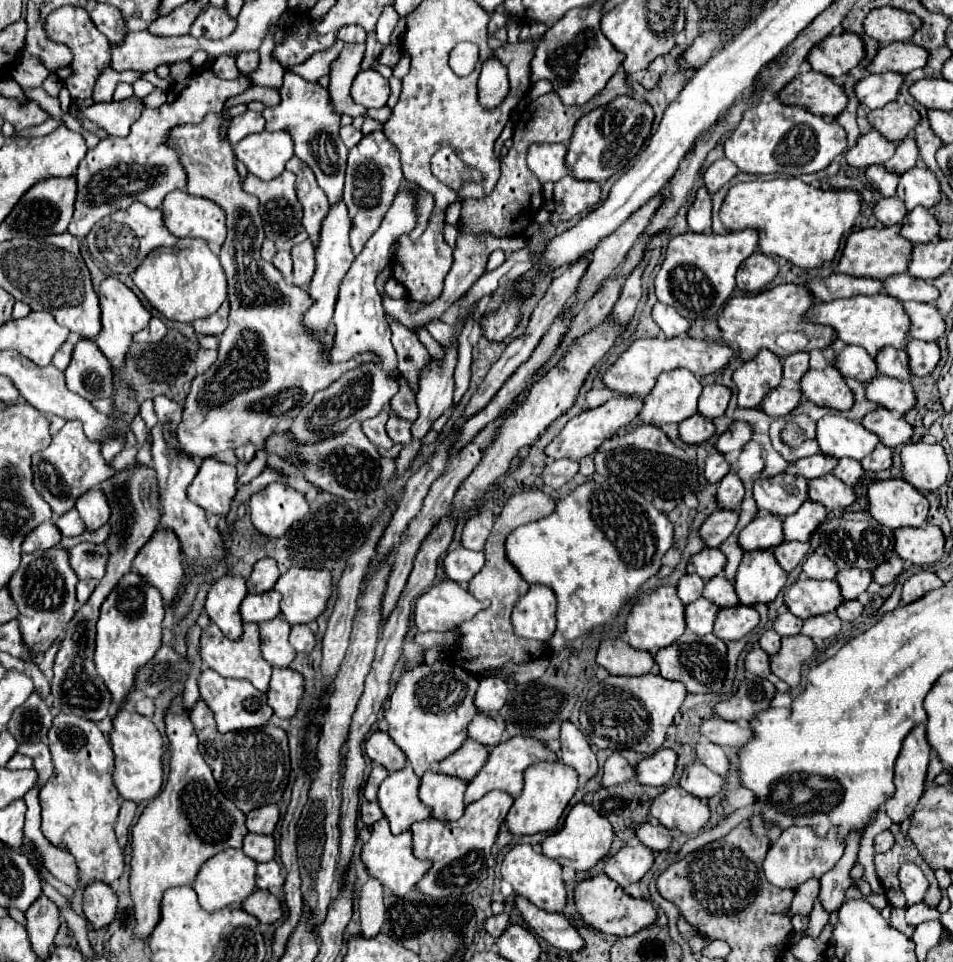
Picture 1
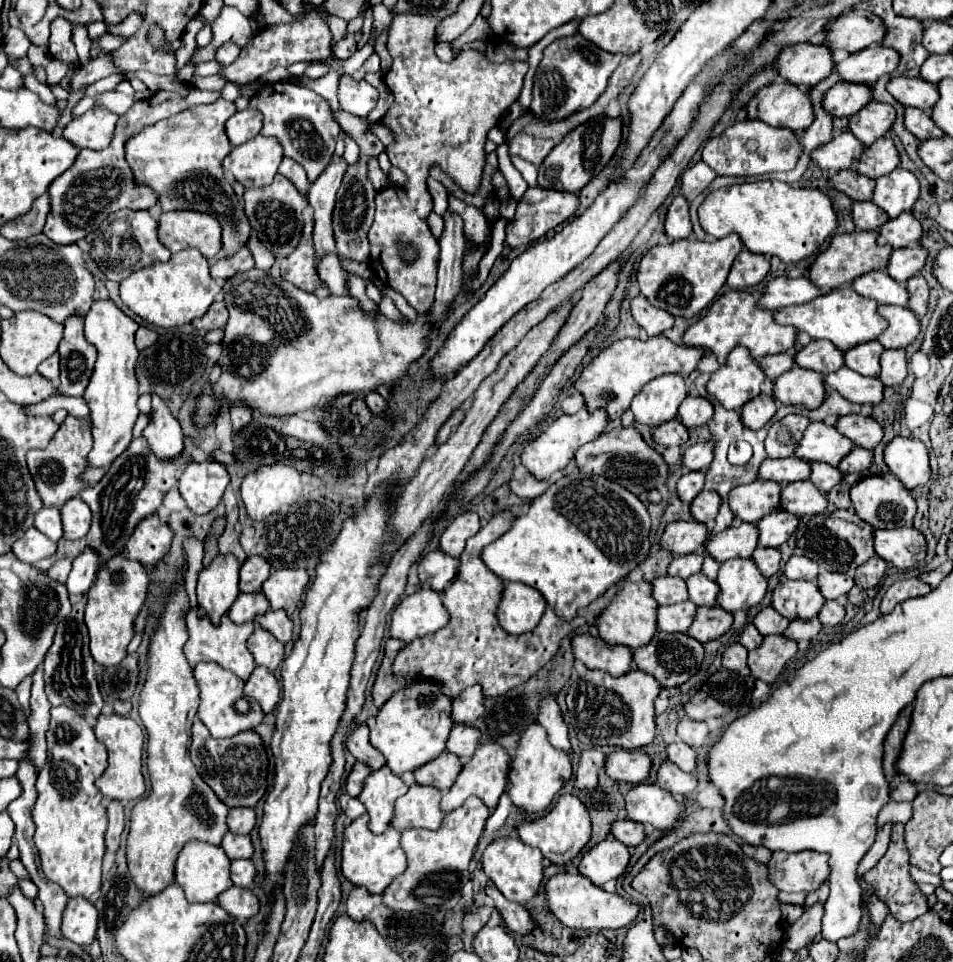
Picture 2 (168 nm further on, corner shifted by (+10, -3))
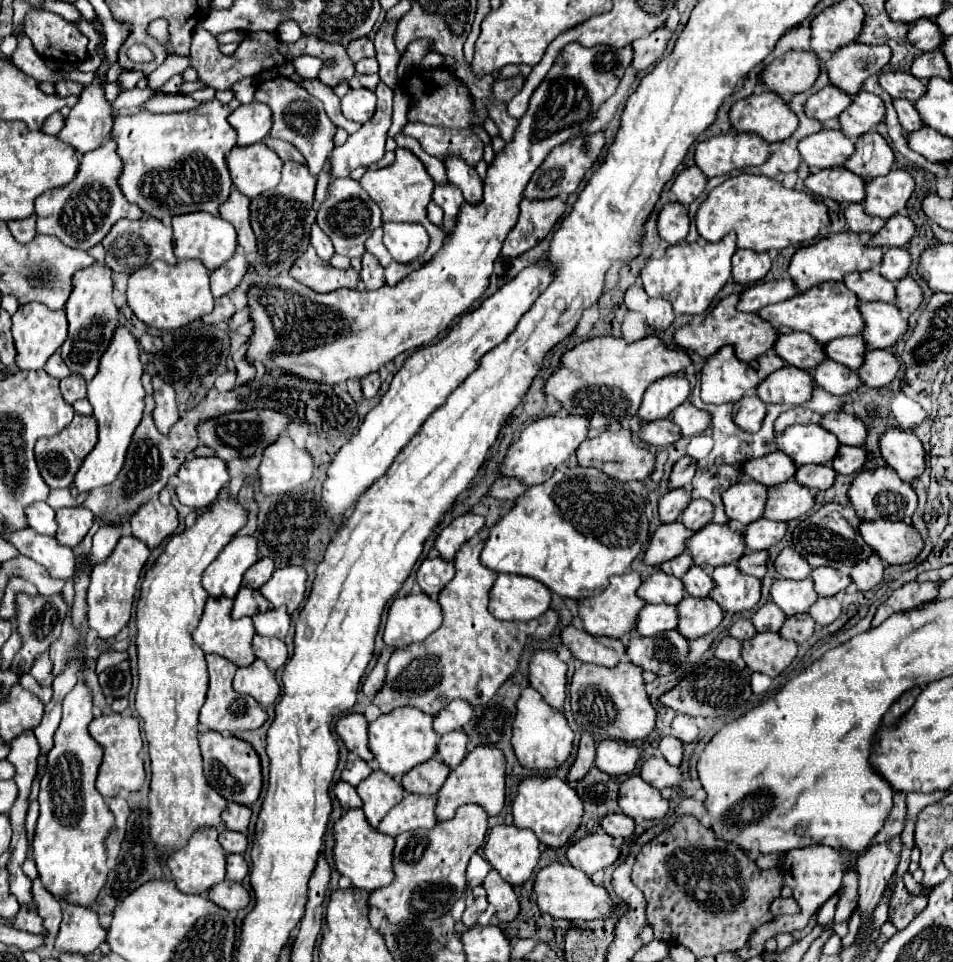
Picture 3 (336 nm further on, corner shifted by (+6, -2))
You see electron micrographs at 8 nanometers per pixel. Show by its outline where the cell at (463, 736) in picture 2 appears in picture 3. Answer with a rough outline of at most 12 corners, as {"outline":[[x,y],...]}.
{"outline":[[464,731],[442,735],[436,745],[440,761],[454,769],[468,753]]}

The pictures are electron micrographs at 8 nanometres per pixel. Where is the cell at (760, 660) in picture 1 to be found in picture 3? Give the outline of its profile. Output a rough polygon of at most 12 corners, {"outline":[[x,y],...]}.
{"outline":[[734,637],[718,641],[714,655],[722,661],[736,661],[740,645]]}

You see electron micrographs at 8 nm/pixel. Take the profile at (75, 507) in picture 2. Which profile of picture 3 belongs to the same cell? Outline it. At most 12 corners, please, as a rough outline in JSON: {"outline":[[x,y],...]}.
{"outline":[[86,507],[56,511],[58,543],[76,547],[94,517]]}

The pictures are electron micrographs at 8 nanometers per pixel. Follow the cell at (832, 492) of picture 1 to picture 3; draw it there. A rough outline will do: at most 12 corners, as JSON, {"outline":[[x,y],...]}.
{"outline":[[794,479],[768,489],[764,517],[792,521],[814,505]]}

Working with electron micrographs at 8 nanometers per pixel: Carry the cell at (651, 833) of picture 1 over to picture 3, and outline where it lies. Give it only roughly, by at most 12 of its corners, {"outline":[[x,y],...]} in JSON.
{"outline":[[610,813],[600,821],[604,833],[628,839],[634,821],[622,813]]}

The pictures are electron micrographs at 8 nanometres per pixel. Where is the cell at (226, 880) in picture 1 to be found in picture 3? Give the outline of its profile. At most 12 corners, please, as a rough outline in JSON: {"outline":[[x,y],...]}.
{"outline":[[216,827],[196,829],[164,863],[184,893],[226,877]]}

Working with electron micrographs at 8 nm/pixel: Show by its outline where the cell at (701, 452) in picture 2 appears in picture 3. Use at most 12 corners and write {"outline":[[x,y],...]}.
{"outline":[[682,457],[670,473],[668,487],[690,485],[696,463]]}

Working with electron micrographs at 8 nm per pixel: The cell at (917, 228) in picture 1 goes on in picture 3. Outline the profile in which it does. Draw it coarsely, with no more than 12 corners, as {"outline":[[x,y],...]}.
{"outline":[[892,215],[872,237],[876,247],[906,247],[914,223]]}

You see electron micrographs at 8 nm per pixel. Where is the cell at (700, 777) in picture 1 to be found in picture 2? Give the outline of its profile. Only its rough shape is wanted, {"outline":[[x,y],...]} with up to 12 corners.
{"outline":[[662,762],[658,784],[682,798],[698,786],[694,774]]}

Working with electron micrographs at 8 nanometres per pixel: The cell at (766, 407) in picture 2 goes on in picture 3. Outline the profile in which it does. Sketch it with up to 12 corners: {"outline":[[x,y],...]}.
{"outline":[[758,395],[742,397],[732,409],[738,429],[756,433],[766,417]]}

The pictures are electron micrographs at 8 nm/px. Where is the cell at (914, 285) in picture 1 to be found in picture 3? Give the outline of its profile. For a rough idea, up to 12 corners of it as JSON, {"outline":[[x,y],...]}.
{"outline":[[876,269],[848,273],[844,285],[860,301],[894,303],[894,283]]}

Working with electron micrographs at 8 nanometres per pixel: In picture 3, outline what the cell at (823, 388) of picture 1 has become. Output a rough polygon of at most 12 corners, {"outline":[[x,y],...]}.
{"outline":[[786,365],[758,385],[770,403],[802,405],[812,397],[810,371]]}

